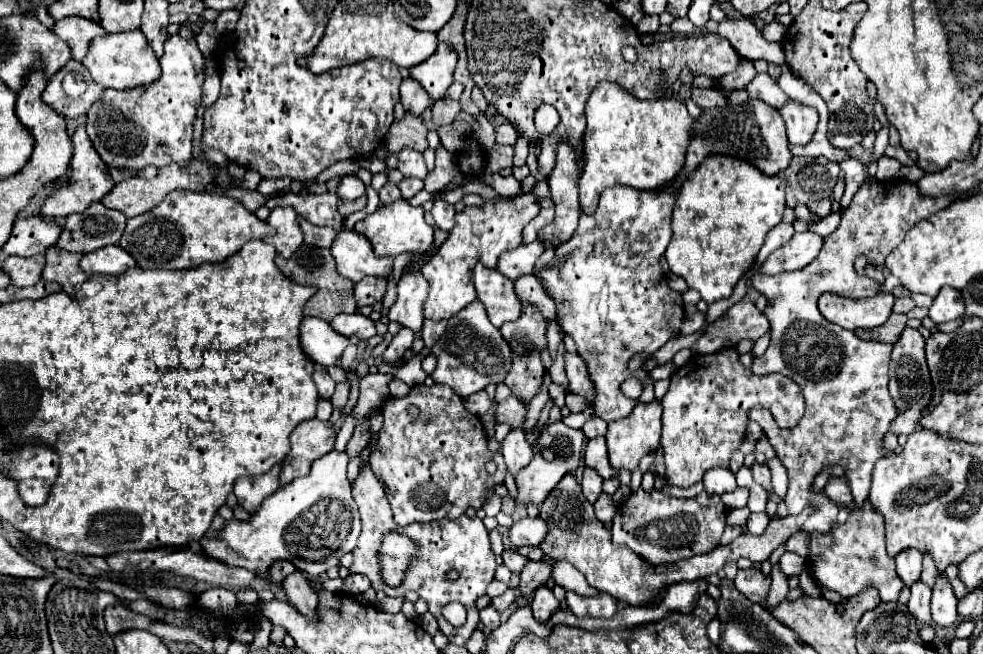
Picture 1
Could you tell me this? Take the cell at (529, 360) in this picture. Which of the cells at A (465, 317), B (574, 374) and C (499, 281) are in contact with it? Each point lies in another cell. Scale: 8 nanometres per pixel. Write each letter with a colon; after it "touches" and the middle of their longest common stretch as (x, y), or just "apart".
A: touches (509, 368)
B: apart
C: apart

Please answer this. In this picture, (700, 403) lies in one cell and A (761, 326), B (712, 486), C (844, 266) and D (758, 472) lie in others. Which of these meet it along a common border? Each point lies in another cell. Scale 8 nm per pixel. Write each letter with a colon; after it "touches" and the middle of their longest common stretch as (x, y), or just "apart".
A: touches (715, 352)
B: touches (713, 468)
C: touches (801, 393)
D: apart

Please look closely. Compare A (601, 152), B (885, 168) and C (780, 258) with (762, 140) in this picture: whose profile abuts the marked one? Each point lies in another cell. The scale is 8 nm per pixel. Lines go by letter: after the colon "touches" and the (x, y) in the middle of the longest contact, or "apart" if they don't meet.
A: touches (686, 151)
B: apart
C: apart

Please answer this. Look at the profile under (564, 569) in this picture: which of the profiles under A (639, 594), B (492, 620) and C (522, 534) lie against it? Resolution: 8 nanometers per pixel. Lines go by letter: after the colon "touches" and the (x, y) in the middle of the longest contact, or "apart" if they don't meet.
A: touches (579, 571)
B: apart
C: apart

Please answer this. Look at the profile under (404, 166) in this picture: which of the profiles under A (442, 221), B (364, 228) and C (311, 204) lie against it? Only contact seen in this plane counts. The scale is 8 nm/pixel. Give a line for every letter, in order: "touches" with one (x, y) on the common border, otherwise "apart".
A: apart
B: apart
C: apart

